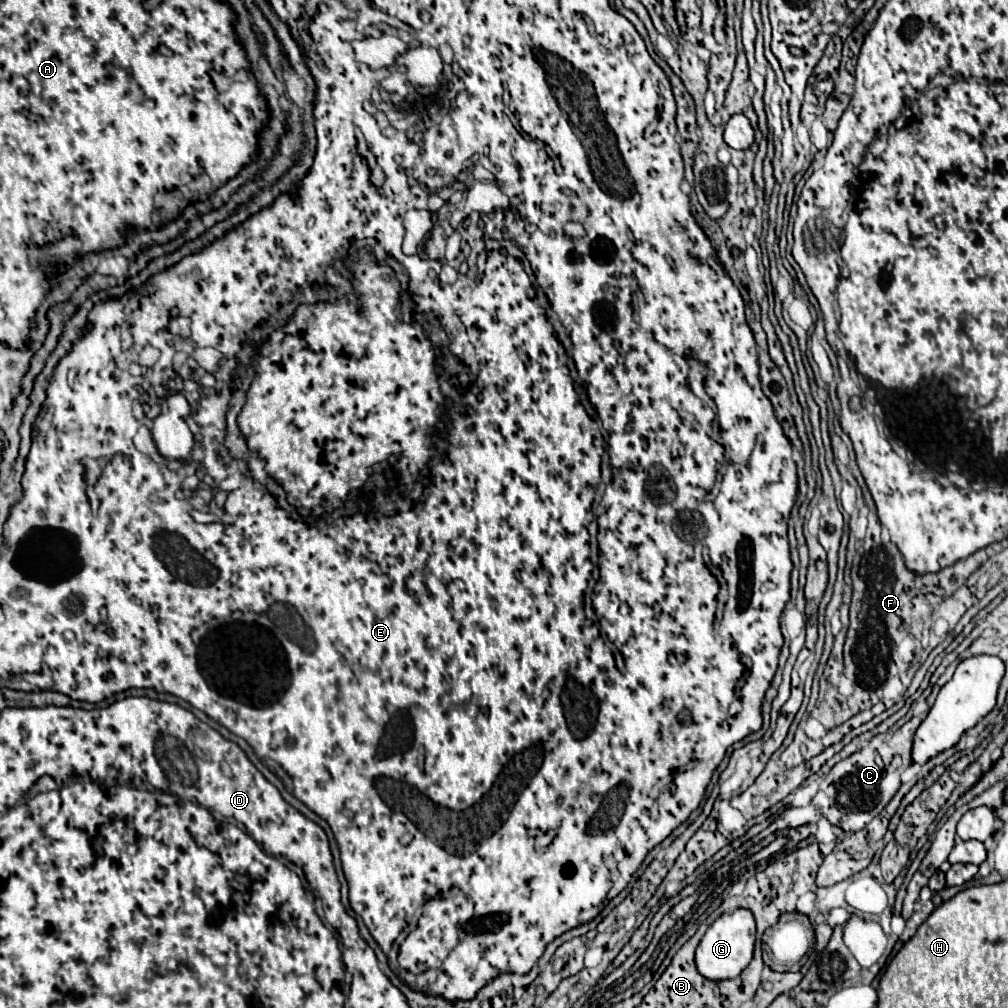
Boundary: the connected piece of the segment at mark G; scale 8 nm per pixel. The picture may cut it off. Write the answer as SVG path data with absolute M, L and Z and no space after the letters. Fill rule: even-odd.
M739 908L735 912L721 914L705 932L701 938L697 950L695 950L695 966L697 972L713 982L729 980L739 976L753 958L753 946L755 946L755 920L753 914L745 908Z

